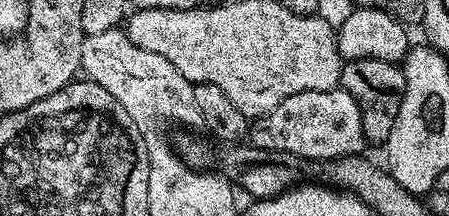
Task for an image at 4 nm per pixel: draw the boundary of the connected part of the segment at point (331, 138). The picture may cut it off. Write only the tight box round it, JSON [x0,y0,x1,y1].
[248,86,367,161]

